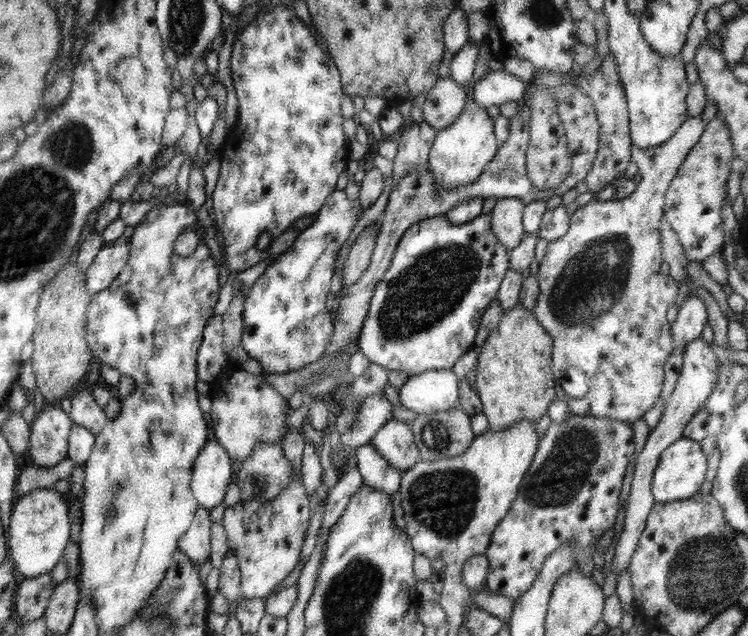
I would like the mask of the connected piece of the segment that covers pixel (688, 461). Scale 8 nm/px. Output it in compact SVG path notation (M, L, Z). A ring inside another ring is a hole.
M682 437L660 455L652 479L653 497L661 503L689 499L698 493L702 482L708 479L704 478L707 476L706 468L709 468L709 460L706 460L706 453L702 450L701 443Z

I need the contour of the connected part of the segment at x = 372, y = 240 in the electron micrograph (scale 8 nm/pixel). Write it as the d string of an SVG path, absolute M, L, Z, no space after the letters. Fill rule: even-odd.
M366 227L357 236L350 248L344 268L342 270L343 284L341 294L358 283L373 260L373 250L377 242L377 230L374 227Z

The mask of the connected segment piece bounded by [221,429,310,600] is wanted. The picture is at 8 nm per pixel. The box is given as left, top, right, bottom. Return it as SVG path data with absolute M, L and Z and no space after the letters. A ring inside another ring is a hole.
M290 429L286 434L286 444L280 444L286 448L286 456L290 456L290 462L297 472L297 478L293 480L276 499L255 503L253 501L239 501L233 506L226 507L221 523L226 531L229 550L240 561L241 569L241 593L245 598L263 598L264 600L278 590L283 584L289 582L299 569L300 548L304 546L304 537L310 522L310 502L308 502L308 489L305 488L302 479L302 460L304 460L304 435L301 429Z

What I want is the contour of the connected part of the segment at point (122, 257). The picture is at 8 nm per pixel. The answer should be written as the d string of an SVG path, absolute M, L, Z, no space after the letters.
M122 235L118 240L104 244L88 266L85 276L92 295L106 291L106 288L123 272L129 260L129 238Z

